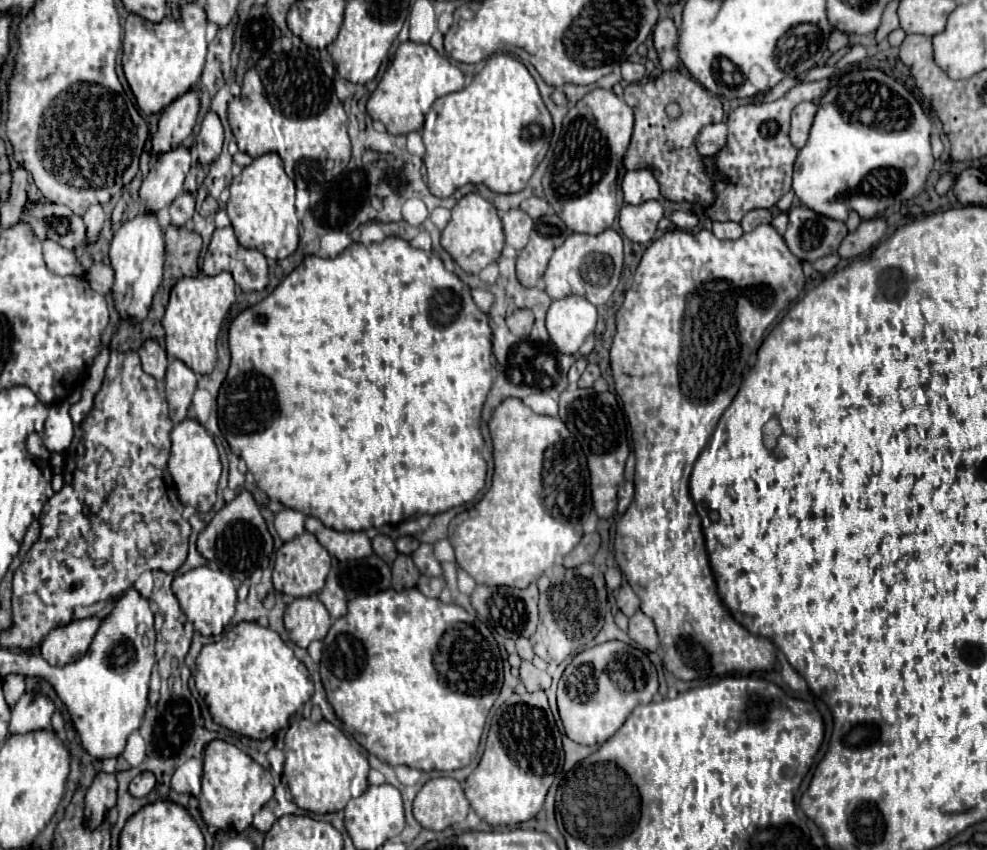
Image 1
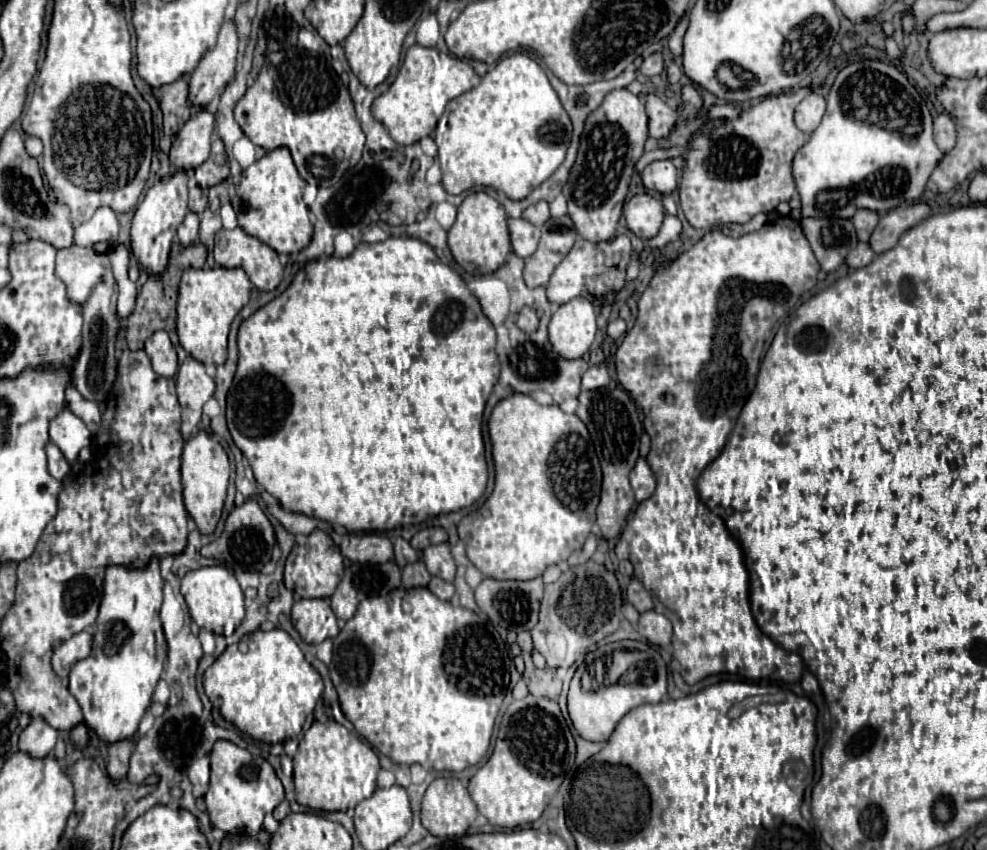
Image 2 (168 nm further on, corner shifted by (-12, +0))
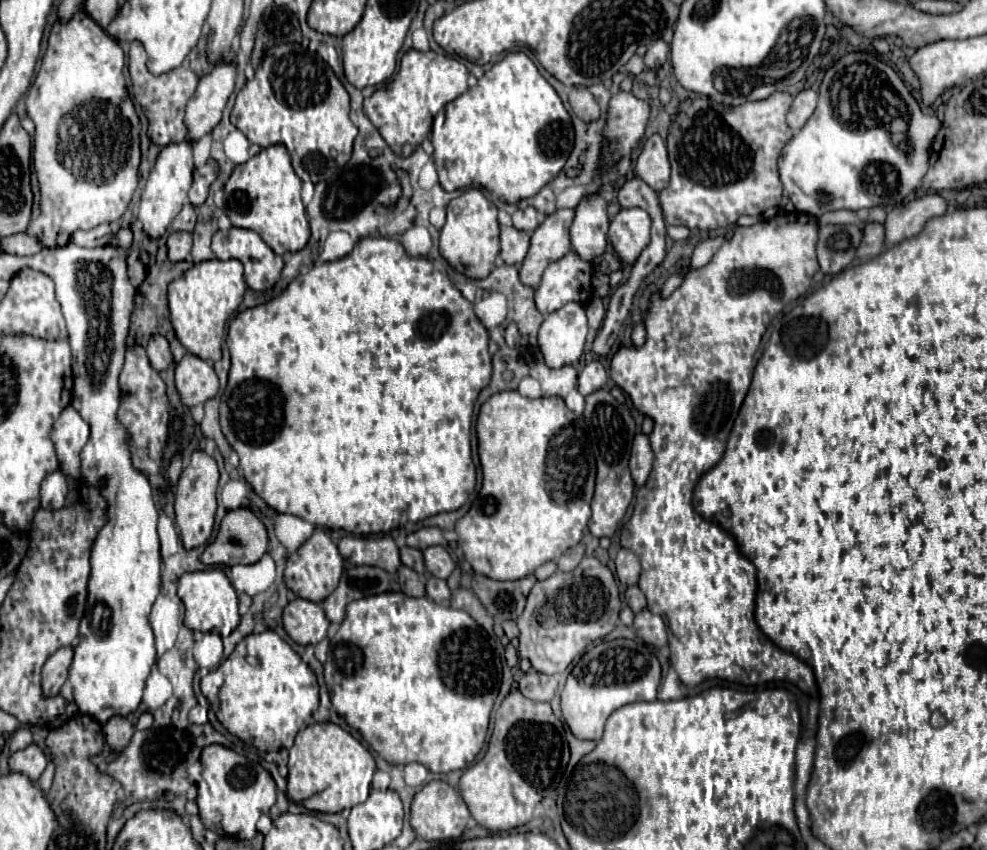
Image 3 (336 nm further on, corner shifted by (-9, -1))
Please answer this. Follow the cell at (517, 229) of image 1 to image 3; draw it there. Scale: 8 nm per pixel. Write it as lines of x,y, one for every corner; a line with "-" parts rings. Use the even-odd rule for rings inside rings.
500,226
500,258
510,266
520,266
530,248
530,234
514,226

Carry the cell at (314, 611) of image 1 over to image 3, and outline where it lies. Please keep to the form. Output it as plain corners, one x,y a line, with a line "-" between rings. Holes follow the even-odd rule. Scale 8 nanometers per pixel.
304,598
288,602
288,606
282,612
282,620
288,636
302,646
318,644
322,638
326,638
330,626
322,606

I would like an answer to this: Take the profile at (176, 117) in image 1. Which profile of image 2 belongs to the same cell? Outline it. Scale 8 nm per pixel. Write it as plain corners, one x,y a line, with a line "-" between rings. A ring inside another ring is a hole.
225,23
219,33
217,47
199,61
189,79
189,103
197,109
207,109
219,87
227,85
235,75
237,33
233,23

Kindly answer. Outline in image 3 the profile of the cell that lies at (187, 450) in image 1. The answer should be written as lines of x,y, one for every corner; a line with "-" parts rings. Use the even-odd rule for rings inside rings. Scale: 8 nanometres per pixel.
196,450
192,454
192,462
180,474
180,480
178,480
178,486
176,486
174,510
176,510
176,526
180,530
180,538
182,538
182,544
184,544
186,550
192,550
192,548
206,544
206,540
212,534
214,514
216,514
218,478
220,478
220,474
218,474
218,466
216,466
214,458
210,458
202,450

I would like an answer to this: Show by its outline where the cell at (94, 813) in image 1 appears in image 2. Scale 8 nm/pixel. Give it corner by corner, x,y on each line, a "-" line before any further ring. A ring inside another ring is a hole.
119,741
115,745
109,745
109,755
105,759
107,775
113,783
121,781
129,771
129,757
131,757
131,741

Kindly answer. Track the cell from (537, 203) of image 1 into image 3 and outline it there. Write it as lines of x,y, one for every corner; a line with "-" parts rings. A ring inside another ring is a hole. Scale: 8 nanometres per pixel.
524,208
524,210
518,210
514,216
512,216
512,222
514,222
514,228
522,230
522,232
534,232
536,226
538,226
538,220
536,220
536,210
534,208

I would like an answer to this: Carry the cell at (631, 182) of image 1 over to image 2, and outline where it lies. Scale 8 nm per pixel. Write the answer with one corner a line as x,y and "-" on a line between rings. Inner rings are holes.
669,159
653,161
641,171
641,181
647,191
657,195
671,195
677,187
677,173

